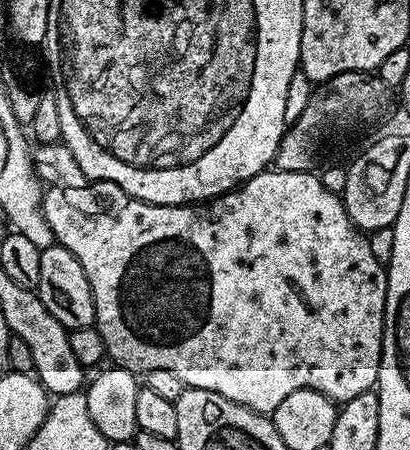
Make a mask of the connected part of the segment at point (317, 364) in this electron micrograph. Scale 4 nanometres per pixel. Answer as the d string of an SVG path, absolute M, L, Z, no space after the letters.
M56 142L36 148L35 151L37 174L41 176L42 184L45 186L43 202L47 225L51 225L54 240L71 253L75 253L79 265L83 265L83 273L87 273L97 314L95 326L103 337L106 356L116 366L125 367L134 373L144 373L151 369L171 369L171 373L176 373L179 381L183 381L186 387L211 389L239 405L262 413L272 413L285 398L291 397L291 393L299 389L318 391L340 405L351 401L351 397L359 397L359 393L367 393L376 388L389 288L387 267L379 261L379 257L375 257L375 253L371 253L366 232L358 231L351 221L344 198L331 193L327 185L323 185L320 174L312 170L266 169L240 187L223 195L216 195L208 201L176 207L129 201L126 202L126 207L119 208L112 215L109 211L96 211L93 208L93 191L89 188L92 187L91 181L75 161L71 149L65 146L64 142Z

